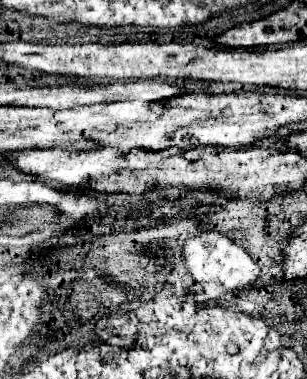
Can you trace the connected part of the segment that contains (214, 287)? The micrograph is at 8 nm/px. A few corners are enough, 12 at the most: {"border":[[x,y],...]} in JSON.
{"border":[[218,232],[186,240],[204,296],[250,290],[260,268]]}

